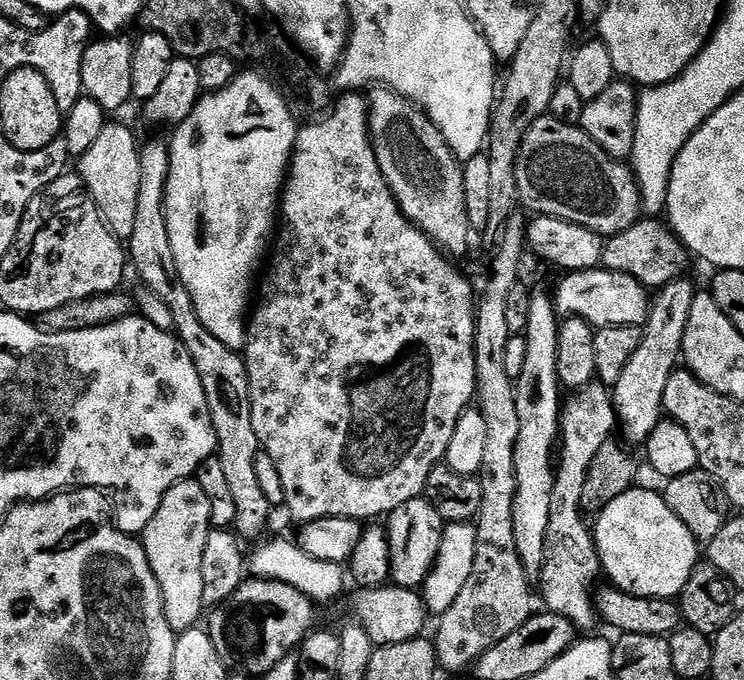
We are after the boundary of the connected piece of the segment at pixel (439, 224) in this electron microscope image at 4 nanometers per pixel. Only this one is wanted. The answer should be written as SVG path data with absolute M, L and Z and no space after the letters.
M391 90L383 94L385 96L376 96L370 100L368 126L372 137L372 148L376 151L378 166L382 170L384 180L399 202L400 209L417 228L432 237L449 257L466 255L472 248L473 221L468 215L464 169L461 161L457 160L423 108L417 108L411 100L403 99Z

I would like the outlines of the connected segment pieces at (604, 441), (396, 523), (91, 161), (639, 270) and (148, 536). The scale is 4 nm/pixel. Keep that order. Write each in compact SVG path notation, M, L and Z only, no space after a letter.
M591 382L584 388L575 389L573 400L565 399L560 413L560 430L562 433L562 448L564 444L564 453L558 456L558 471L556 472L556 481L554 490L550 494L550 522L548 523L548 541L544 551L544 566L538 573L538 579L544 583L544 600L549 609L563 609L565 613L575 613L575 608L584 608L588 604L588 587L596 580L596 575L601 575L602 561L600 552L596 548L596 538L593 529L584 519L585 513L580 507L582 498L582 486L589 476L592 467L592 459L605 451L609 443L612 428L617 427L616 405L612 402L612 392L609 391L603 383Z
M417 498L387 513L386 527L392 563L391 583L397 588L419 589L436 565L446 521L431 499Z
M105 123L94 146L79 157L80 172L84 175L87 195L96 201L101 216L117 237L128 238L134 230L138 205L139 174L142 148L136 145L136 136L124 124Z
M641 218L626 230L607 237L602 248L603 267L635 276L648 290L659 290L671 280L681 279L687 273L684 271L688 268L689 245L663 219L660 220Z
M199 479L180 480L162 498L162 506L158 506L158 514L154 514L154 518L146 525L142 533L142 543L148 555L148 561L158 578L162 590L166 618L177 634L197 627L201 623L200 615L203 614L204 608L206 609L204 598L204 551L206 550L208 534L214 528L212 522L213 511L213 502L201 486Z

